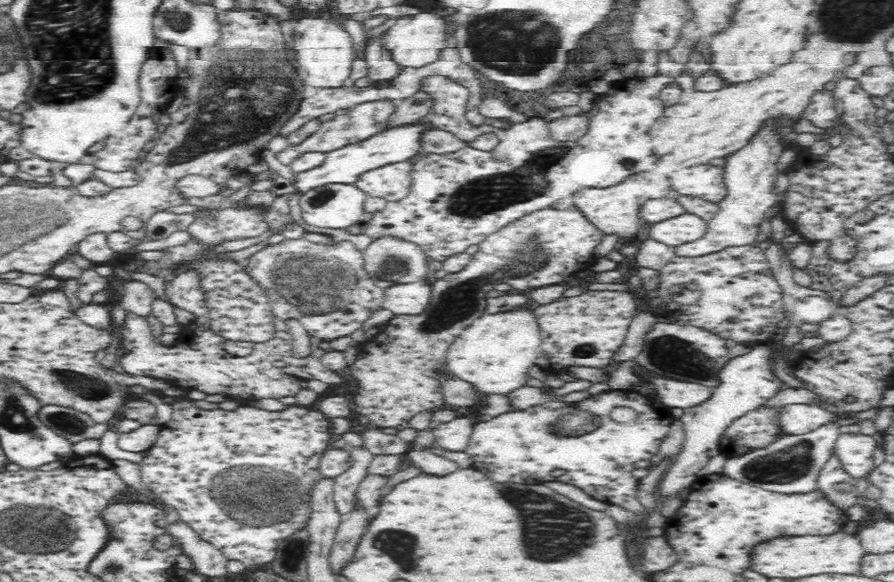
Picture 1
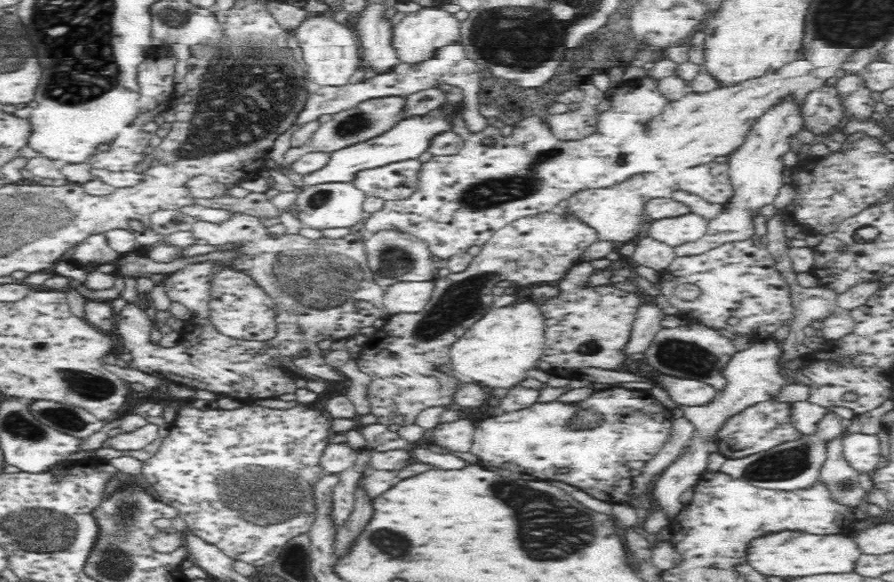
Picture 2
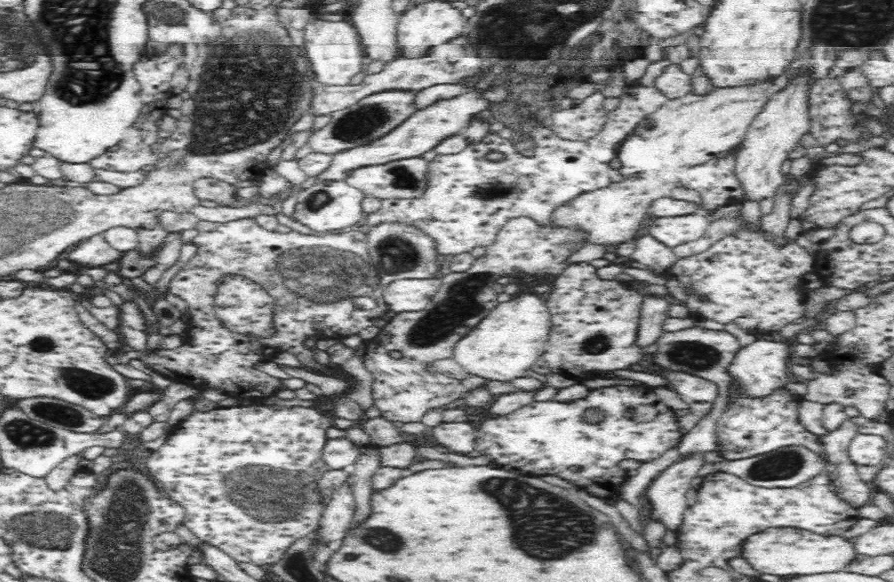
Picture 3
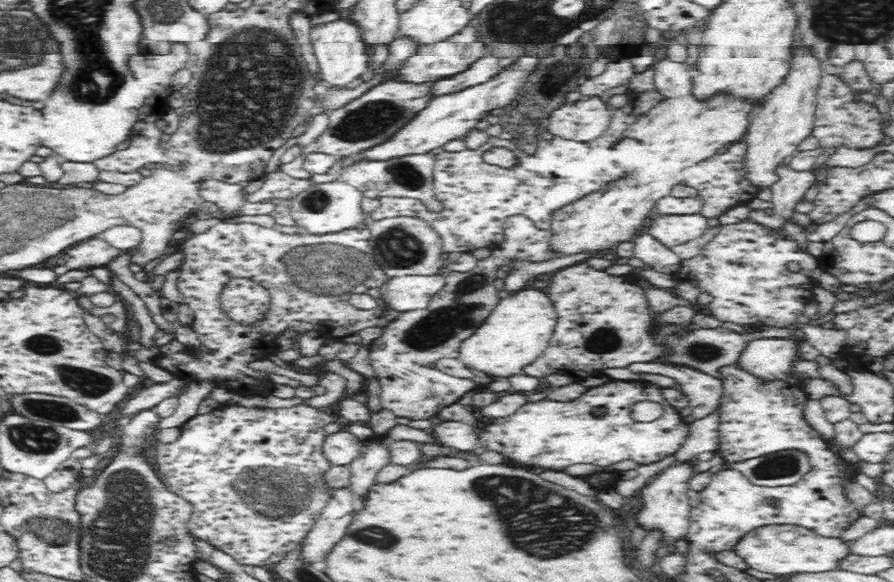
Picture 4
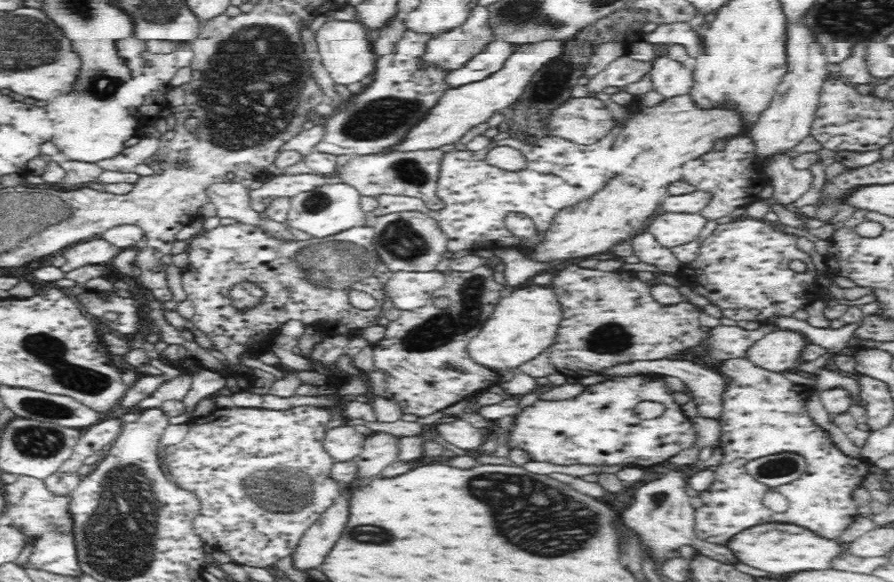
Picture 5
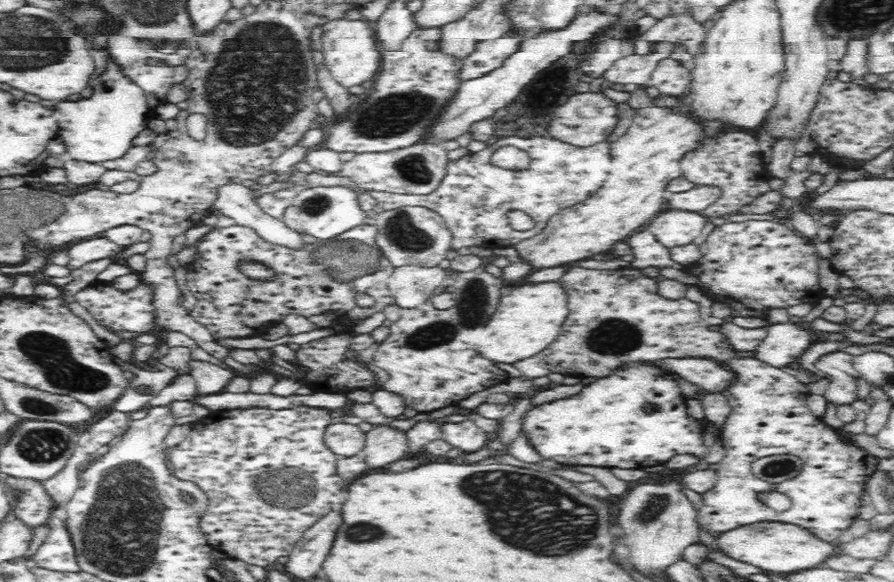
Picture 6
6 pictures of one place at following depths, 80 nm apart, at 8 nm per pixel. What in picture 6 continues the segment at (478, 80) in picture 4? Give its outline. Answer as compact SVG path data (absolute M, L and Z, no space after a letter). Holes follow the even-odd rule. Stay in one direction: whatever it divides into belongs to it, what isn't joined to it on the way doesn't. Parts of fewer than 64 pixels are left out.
M505 36L484 41L477 44L476 50L468 58L462 61L461 67L455 74L459 82L474 80L500 68L511 54L518 50L520 41L526 39L526 36Z

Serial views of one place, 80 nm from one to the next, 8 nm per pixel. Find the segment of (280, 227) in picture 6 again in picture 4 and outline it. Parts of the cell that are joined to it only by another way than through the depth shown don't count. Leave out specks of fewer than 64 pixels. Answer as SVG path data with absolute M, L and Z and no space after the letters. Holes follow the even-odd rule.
M206 180L198 186L198 195L204 201L214 202L226 213L238 211L245 202L244 188L240 184L226 184L220 180Z

